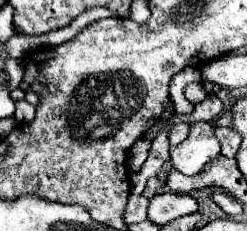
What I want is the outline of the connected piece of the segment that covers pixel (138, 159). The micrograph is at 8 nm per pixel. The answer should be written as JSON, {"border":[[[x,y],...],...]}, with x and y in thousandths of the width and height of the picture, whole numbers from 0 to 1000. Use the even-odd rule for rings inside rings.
{"border":[[[551,610],[526,645],[526,740],[534,749],[559,749],[567,723],[583,714],[591,697],[591,671],[599,671],[599,645],[607,645],[607,610]]]}

